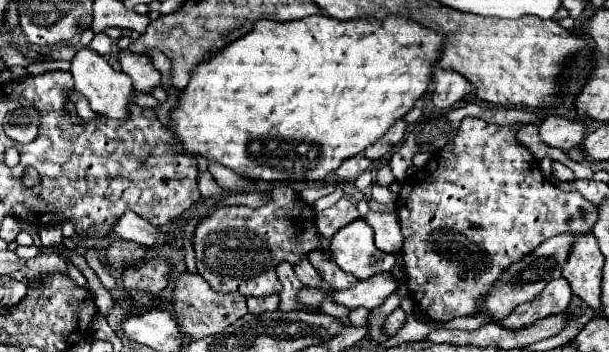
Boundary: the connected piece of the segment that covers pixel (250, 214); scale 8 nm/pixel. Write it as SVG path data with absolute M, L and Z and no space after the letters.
M274 187L272 199L258 207L222 207L198 223L194 231L196 269L222 293L240 293L244 297L264 297L280 293L280 281L274 273L276 263L298 263L302 255L320 247L328 251L328 239L320 237L314 225L314 209L306 205L290 187Z

